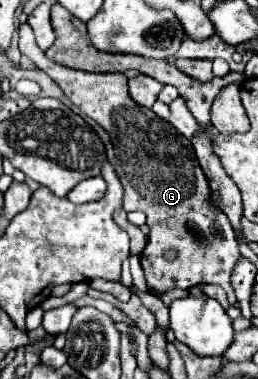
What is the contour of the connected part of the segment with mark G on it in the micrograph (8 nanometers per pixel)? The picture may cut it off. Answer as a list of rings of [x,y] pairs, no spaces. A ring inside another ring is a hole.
[[[22,23],[18,33],[20,51],[30,57],[38,69],[48,73],[84,115],[92,117],[110,133],[116,153],[116,173],[124,187],[124,209],[146,213],[146,225],[152,229],[148,245],[140,253],[148,289],[160,297],[174,287],[190,289],[194,285],[214,283],[226,291],[230,305],[234,305],[236,295],[230,287],[230,273],[240,251],[230,221],[210,203],[210,185],[206,183],[206,175],[198,165],[190,141],[152,109],[140,107],[130,99],[124,73],[84,73],[62,67],[38,49],[28,23]],[[166,251],[176,251],[176,259],[168,261],[164,257]]]

